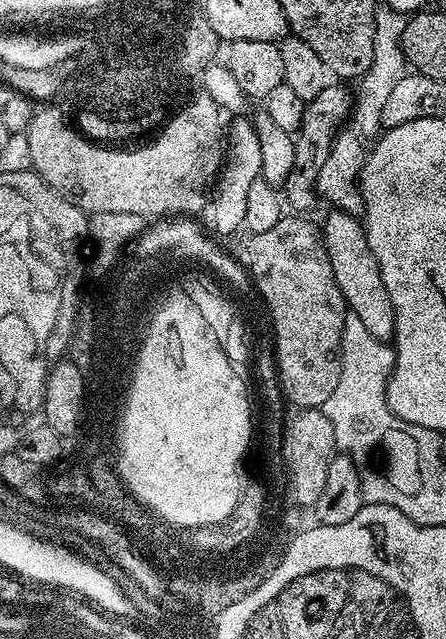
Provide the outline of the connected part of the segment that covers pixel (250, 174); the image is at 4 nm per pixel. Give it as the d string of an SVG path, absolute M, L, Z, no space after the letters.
M248 118L237 119L233 124L230 122L227 127L227 146L223 151L223 166L207 204L210 223L208 226L218 236L233 235L237 230L240 232L244 228L247 217L247 192L251 190L251 185L256 179L261 178L262 161L263 153L259 151L259 137L252 122Z

